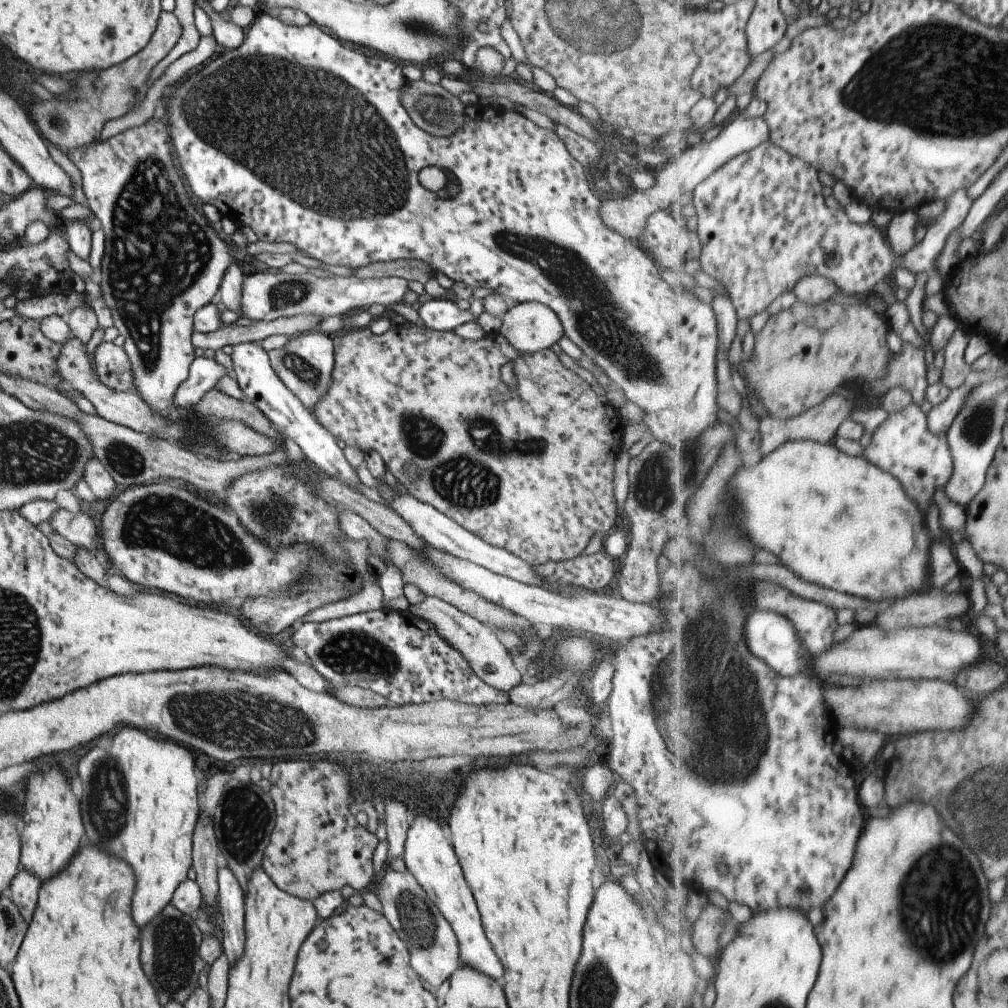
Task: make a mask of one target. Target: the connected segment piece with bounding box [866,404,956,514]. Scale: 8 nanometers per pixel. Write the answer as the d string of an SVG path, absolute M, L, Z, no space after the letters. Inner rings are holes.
M913 405L902 412L890 415L872 435L871 445L866 449L866 458L882 470L889 471L902 482L929 514L938 505L936 499L944 486L952 480L956 462L947 434L936 434L930 430L929 414L921 406Z

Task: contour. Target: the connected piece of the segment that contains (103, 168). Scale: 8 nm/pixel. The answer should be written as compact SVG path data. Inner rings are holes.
M150 119L144 124L137 127L127 128L124 132L119 132L112 138L98 143L96 146L84 146L80 149L74 149L66 153L68 157L75 163L78 170L82 173L83 190L88 200L88 206L100 220L102 230L105 232L105 253L102 258L100 282L98 284L102 288L104 300L113 316L113 326L119 330L120 335L124 336L125 343L123 345L126 354L131 360L131 369L135 378L135 388L143 401L151 408L152 413L158 413L159 417L170 417L174 419L178 417L178 409L173 405L173 394L177 392L177 388L189 377L189 370L194 356L194 345L191 338L193 332L193 316L197 310L200 310L208 303L212 303L212 298L218 292L219 286L226 272L227 266L235 262L230 256L230 250L226 247L226 243L222 242L212 226L208 224L208 220L196 210L196 206L192 204L192 200L188 198L188 190L184 184L182 174L178 172L174 160L172 160L172 146L170 146L171 136L169 133L168 119ZM156 258L164 258L164 268L160 268L160 262Z

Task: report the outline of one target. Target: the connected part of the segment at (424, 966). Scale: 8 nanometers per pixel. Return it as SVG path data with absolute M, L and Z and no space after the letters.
M391 869L379 883L377 897L381 902L381 912L402 942L408 944L412 968L429 988L440 986L461 964L458 939L450 923L408 869Z

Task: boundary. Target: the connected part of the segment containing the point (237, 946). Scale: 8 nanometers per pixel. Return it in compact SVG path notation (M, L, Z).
M226 864L217 870L219 884L220 926L223 936L221 944L227 954L229 966L242 956L245 947L245 890L239 878Z

